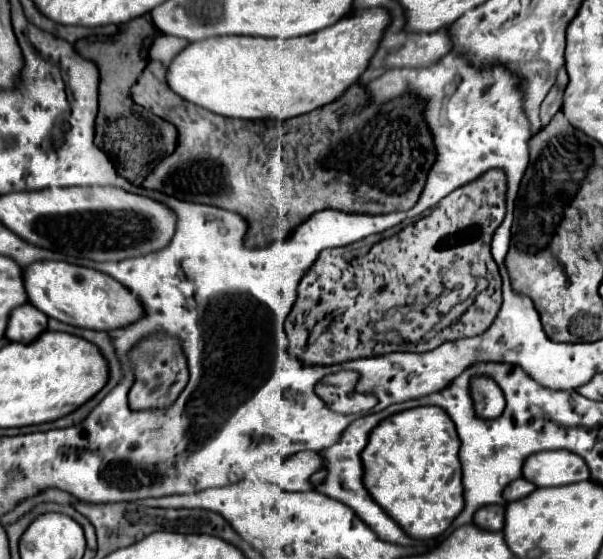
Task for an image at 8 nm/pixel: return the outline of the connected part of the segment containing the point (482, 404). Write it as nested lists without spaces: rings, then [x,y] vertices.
[[[488,377],[472,379],[472,399],[474,399],[476,415],[484,417],[484,419],[500,417],[506,407],[506,401],[504,401],[504,395],[500,393],[500,387]]]

